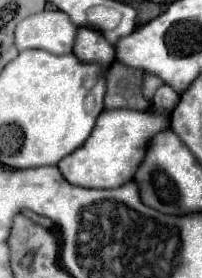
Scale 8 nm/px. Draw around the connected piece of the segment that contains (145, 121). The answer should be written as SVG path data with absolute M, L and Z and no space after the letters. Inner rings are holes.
M103 110L95 122L91 136L81 148L59 162L59 170L69 184L83 188L117 188L133 180L137 166L145 156L149 140L169 126L169 118L139 110Z

